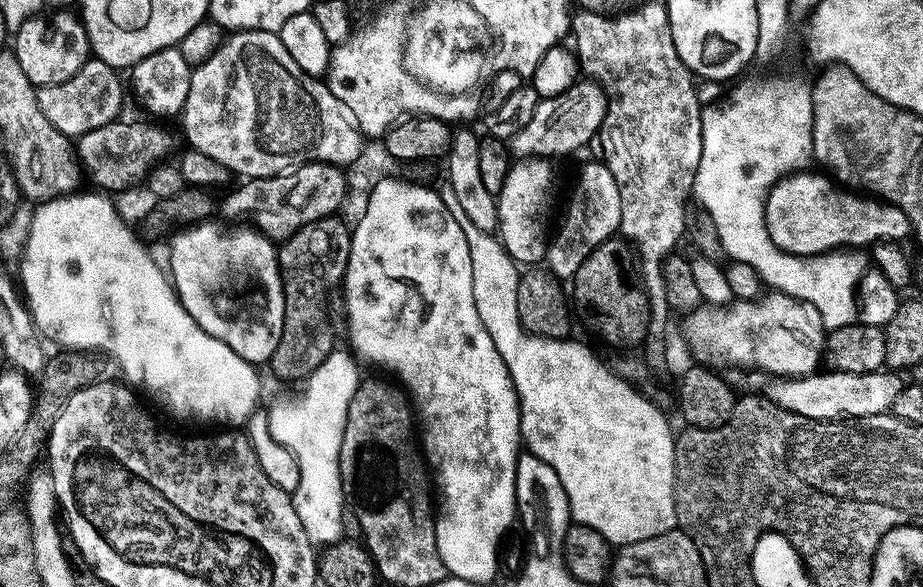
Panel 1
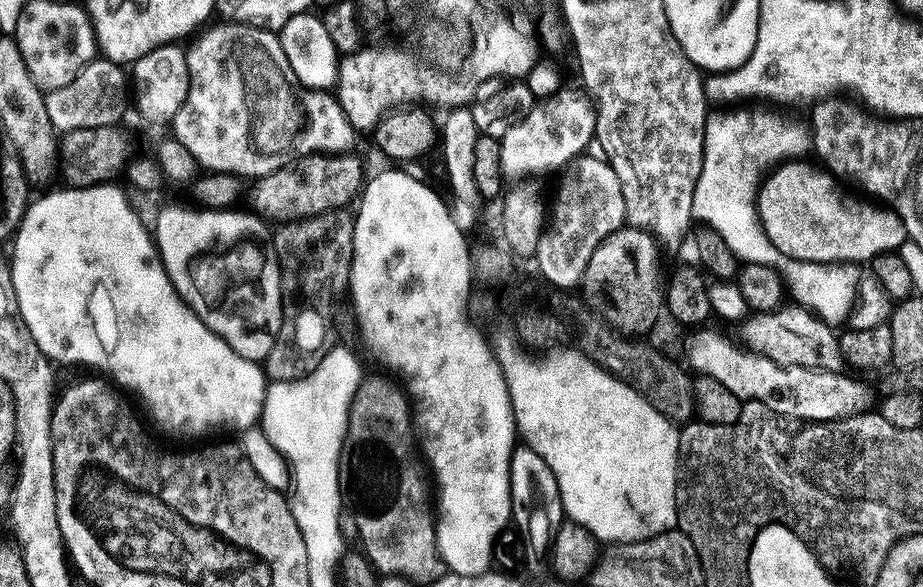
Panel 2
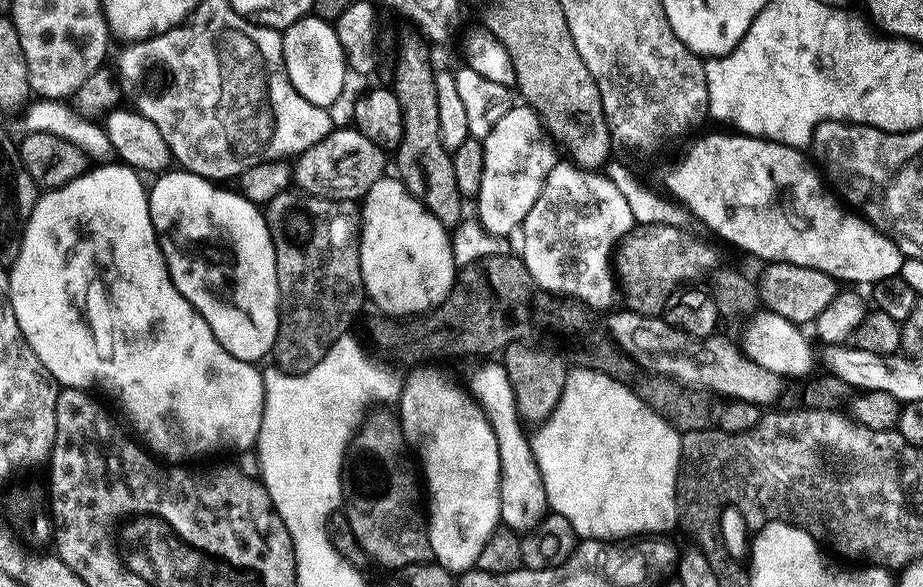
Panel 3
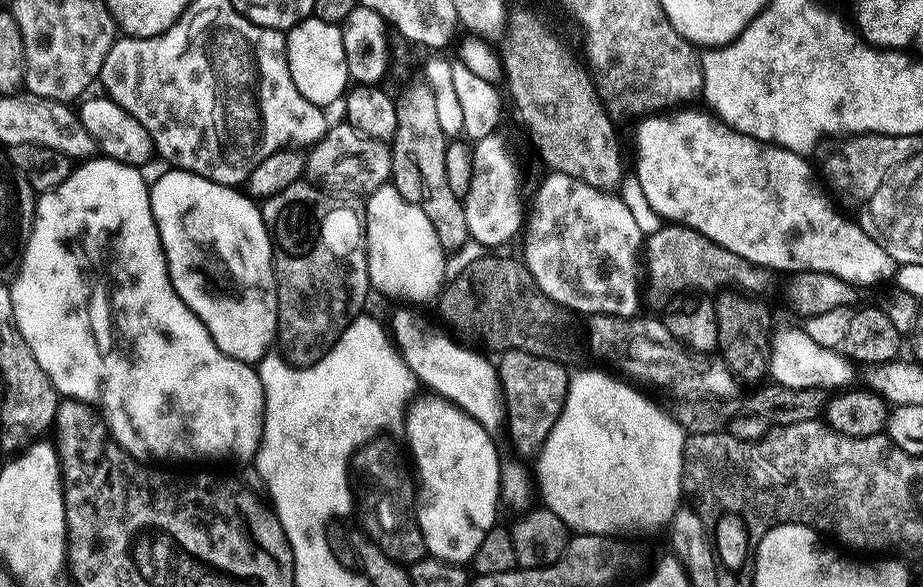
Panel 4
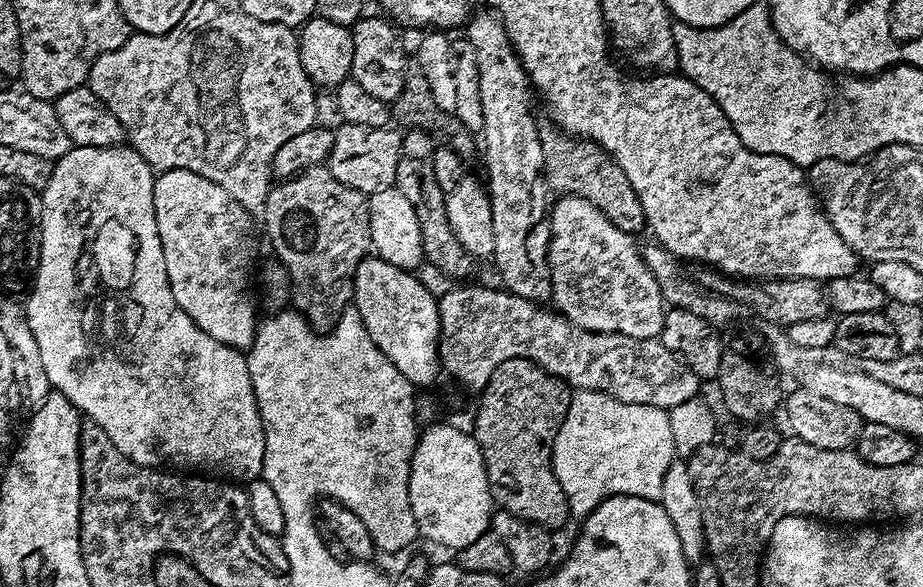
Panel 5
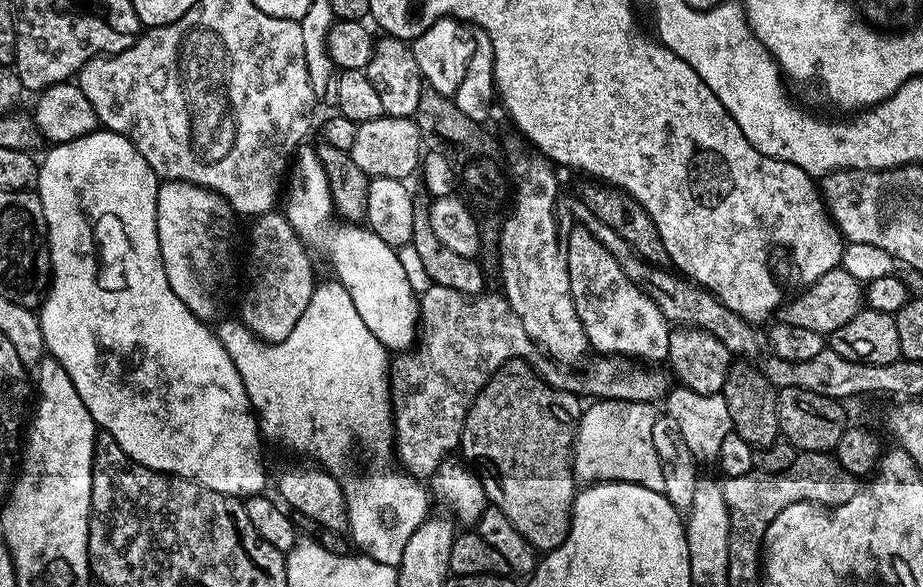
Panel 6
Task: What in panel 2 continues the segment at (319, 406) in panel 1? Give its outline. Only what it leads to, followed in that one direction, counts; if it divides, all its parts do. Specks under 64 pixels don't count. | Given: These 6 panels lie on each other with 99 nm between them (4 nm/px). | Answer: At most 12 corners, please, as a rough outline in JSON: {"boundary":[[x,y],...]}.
{"boundary":[[334,346],[269,383],[263,432],[306,542],[343,561],[340,451],[361,379]]}

